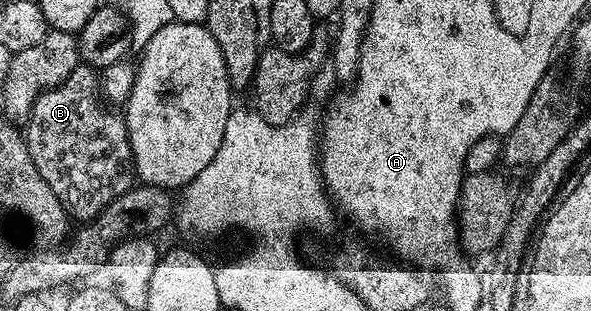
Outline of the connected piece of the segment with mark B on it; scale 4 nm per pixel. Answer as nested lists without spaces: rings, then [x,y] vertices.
[[[83,62],[77,63],[70,78],[63,80],[57,88],[44,89],[44,93],[34,102],[26,121],[26,139],[30,158],[34,158],[34,166],[38,166],[50,190],[54,190],[69,213],[75,219],[77,216],[80,222],[95,220],[104,208],[133,187],[134,165],[128,127],[123,115],[102,99],[97,69],[89,68]]]

